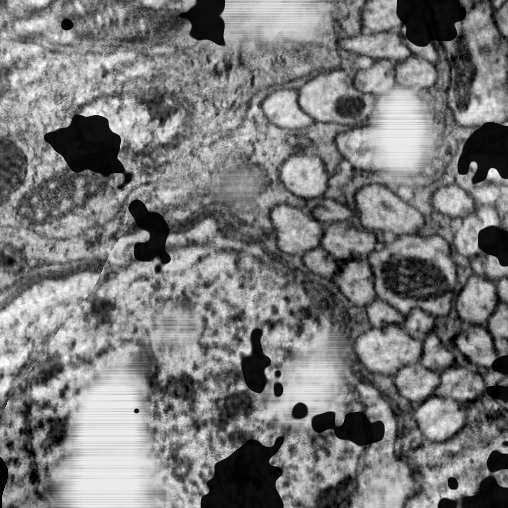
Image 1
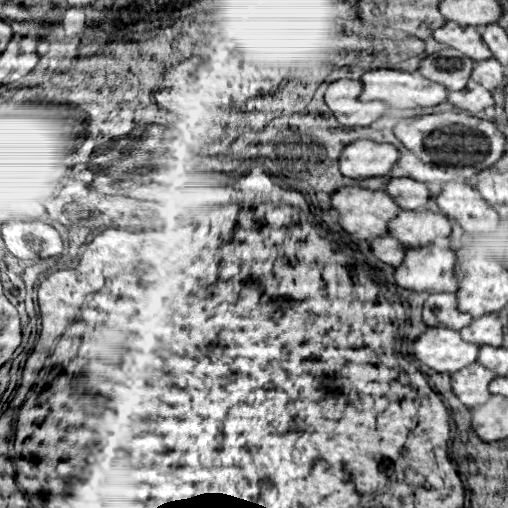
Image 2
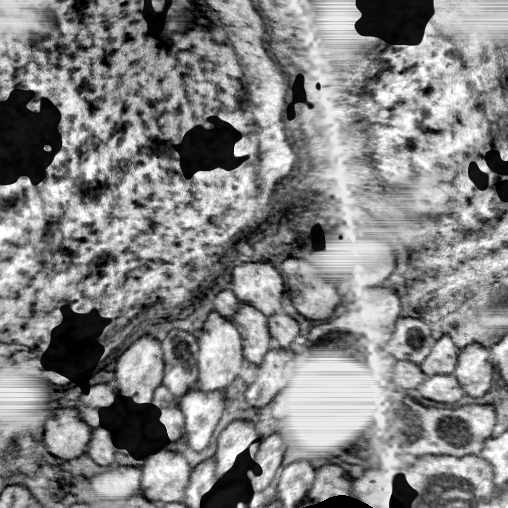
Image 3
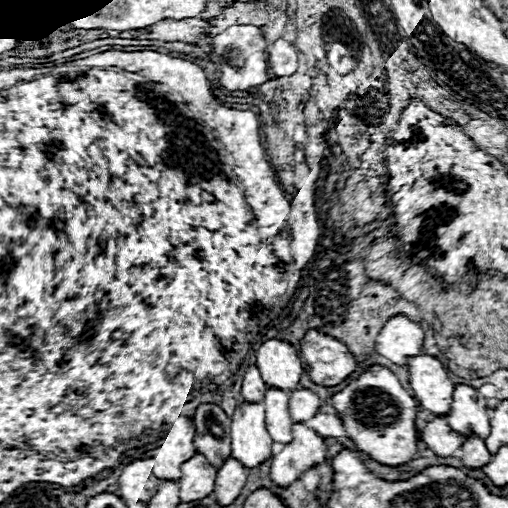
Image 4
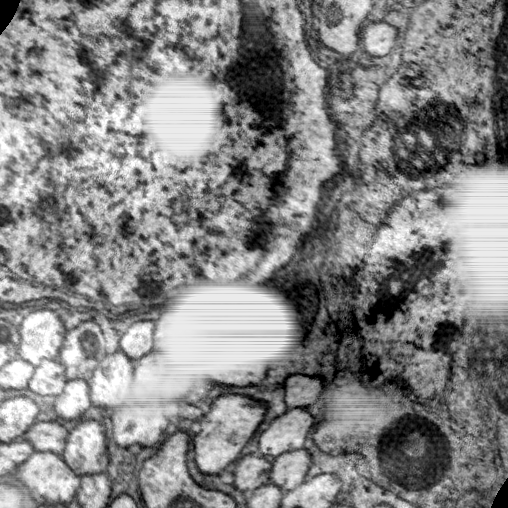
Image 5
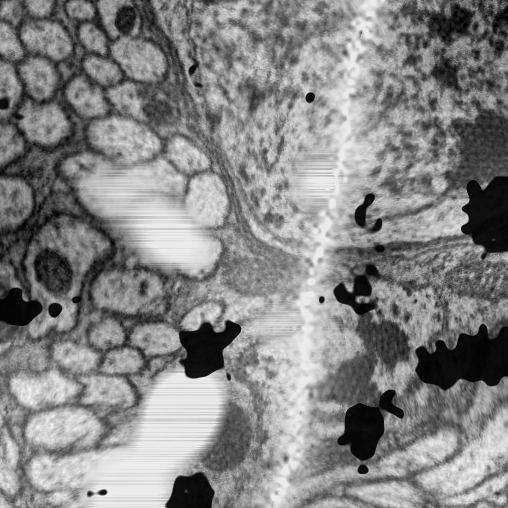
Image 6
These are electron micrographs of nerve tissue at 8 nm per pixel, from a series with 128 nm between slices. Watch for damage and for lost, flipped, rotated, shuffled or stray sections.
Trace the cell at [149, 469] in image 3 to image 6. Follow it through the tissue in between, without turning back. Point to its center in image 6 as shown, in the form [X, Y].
[47, 35]

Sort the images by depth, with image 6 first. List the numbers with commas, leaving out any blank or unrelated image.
6, 5, 4, 3, 2, 1

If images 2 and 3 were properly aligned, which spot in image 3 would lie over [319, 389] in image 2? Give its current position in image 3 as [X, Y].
[82, 243]

